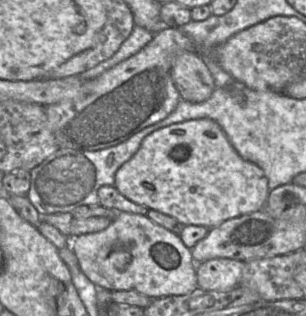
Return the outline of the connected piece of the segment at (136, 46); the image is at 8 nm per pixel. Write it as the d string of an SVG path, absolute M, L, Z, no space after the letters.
M135 25L129 37L112 57L99 63L94 68L82 72L78 75L79 78L82 81L93 79L120 62L130 58L144 48L152 40L153 35L147 29Z

